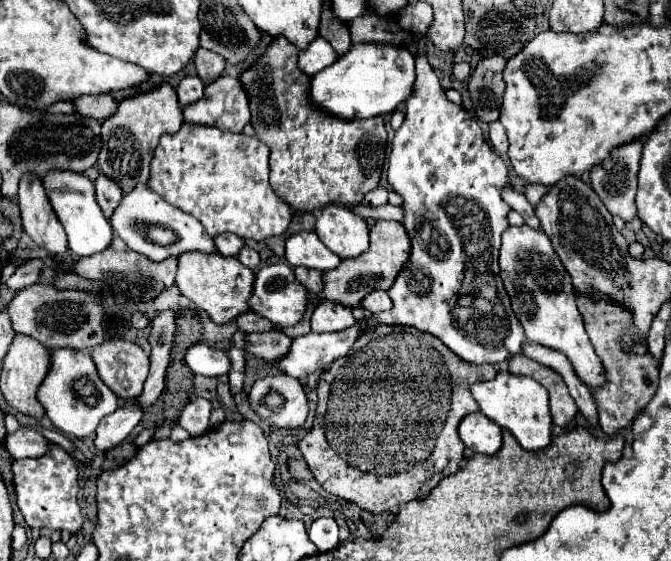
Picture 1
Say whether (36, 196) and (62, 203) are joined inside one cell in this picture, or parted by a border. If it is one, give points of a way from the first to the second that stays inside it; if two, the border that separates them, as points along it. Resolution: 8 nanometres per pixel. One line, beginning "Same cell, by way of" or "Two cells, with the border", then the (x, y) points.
Two cells, with the border (43, 178), (49, 201), (67, 234), (68, 253)

